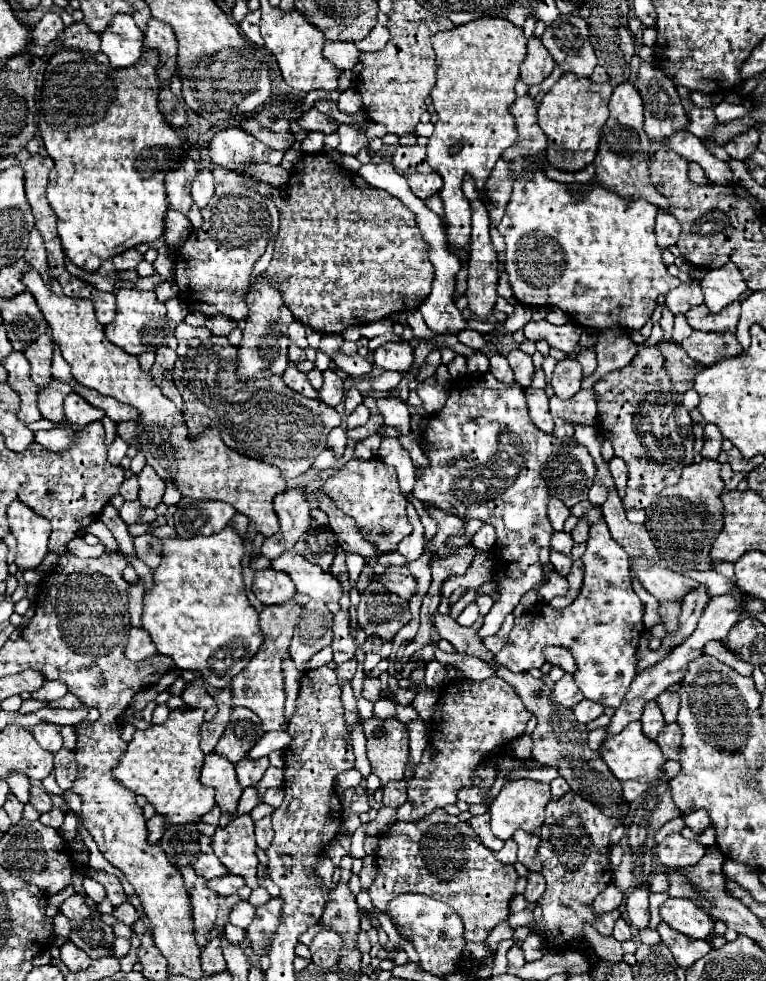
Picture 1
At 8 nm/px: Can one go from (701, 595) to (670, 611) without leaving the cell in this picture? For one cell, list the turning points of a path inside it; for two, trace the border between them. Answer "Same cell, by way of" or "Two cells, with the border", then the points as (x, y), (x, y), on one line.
Two cells, with the border (667, 635), (674, 635), (678, 631), (683, 601)

